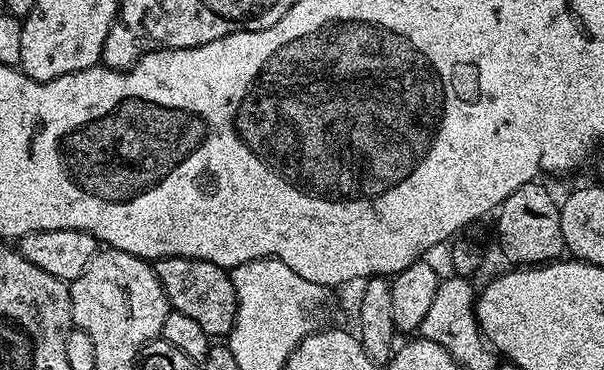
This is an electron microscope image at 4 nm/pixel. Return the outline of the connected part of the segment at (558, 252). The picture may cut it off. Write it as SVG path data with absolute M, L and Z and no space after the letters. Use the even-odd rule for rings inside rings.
M540 183L522 185L504 199L497 210L495 233L505 256L515 267L545 265L564 256L565 246L561 235L560 202ZM499 217L499 218L498 218Z

